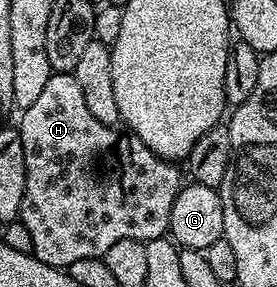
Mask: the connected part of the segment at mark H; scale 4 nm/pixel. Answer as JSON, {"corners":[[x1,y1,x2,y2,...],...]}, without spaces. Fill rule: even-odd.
{"corners":[[51,73,48,84,44,84,44,89,40,91,40,97,31,104,27,110,21,111,22,126,17,127,18,135,24,148,24,172,26,173,26,187,24,188,24,200,20,204,18,218,28,228,29,235,32,236,32,248,34,257,39,258,44,264,57,266,59,268,69,268,76,264,76,260,88,260,89,258,100,258,120,240,140,240,147,243,151,238,163,237,170,229,170,217,172,216,172,204,176,204,178,191,184,185,182,179,183,171,177,170,173,161,160,158,153,154,138,138,129,133,121,132,117,134,114,126,106,126,92,112,88,112,88,104,84,104,84,92,80,92,80,84,76,84,73,74]]}

